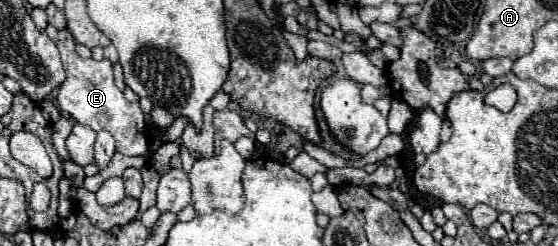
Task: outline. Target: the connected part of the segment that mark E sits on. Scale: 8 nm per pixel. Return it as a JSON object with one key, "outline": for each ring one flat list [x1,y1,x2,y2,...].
{"outline":[[63,29,59,31,59,53,67,73,67,79,61,83,57,93,59,109,69,113,77,123,93,129,93,131,109,131,117,141,117,151,123,155,145,155,149,145,149,129,139,109,139,103,129,103,123,93,113,83,113,69,111,61,95,61,83,59,75,51,73,35]]}

